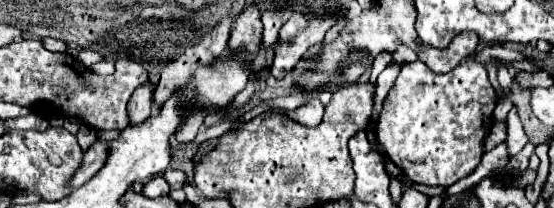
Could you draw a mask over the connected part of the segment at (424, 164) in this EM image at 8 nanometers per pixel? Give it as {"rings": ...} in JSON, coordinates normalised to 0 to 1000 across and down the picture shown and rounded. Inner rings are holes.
{"rings":[[[747,293],[722,322],[722,361],[693,486],[679,601],[679,659],[704,774],[711,774],[747,880],[776,899],[812,899],[823,870],[856,832],[866,793],[874,745],[874,659],[877,620],[884,620],[895,486],[899,476],[892,418],[881,389],[881,351],[870,303],[834,293],[812,351],[783,351],[769,303]]]}

